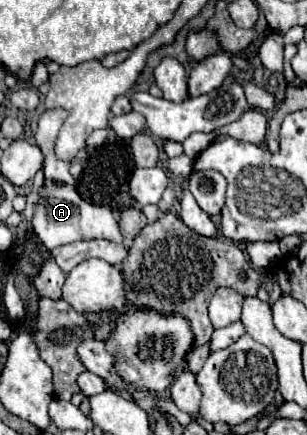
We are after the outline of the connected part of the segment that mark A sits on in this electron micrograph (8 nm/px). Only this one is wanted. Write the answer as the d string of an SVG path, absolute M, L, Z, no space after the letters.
M45 179L39 187L39 201L35 205L33 213L33 231L43 241L43 245L51 251L59 245L67 245L81 239L93 239L93 237L105 237L111 241L121 241L121 233L117 227L117 219L113 217L113 211L105 205L93 205L79 197L75 187Z

